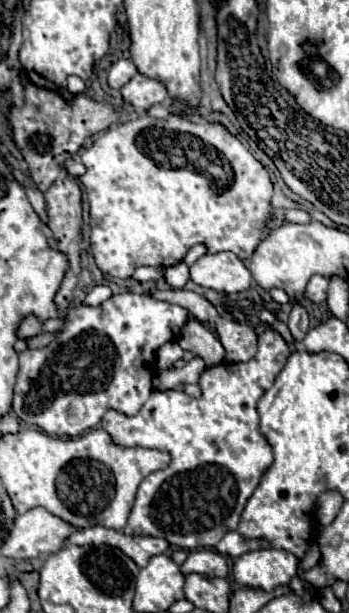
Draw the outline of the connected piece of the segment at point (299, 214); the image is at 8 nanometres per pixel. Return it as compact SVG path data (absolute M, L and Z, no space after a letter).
M287 209L285 211L285 221L289 223L309 223L311 217L307 211L299 211L299 209Z

